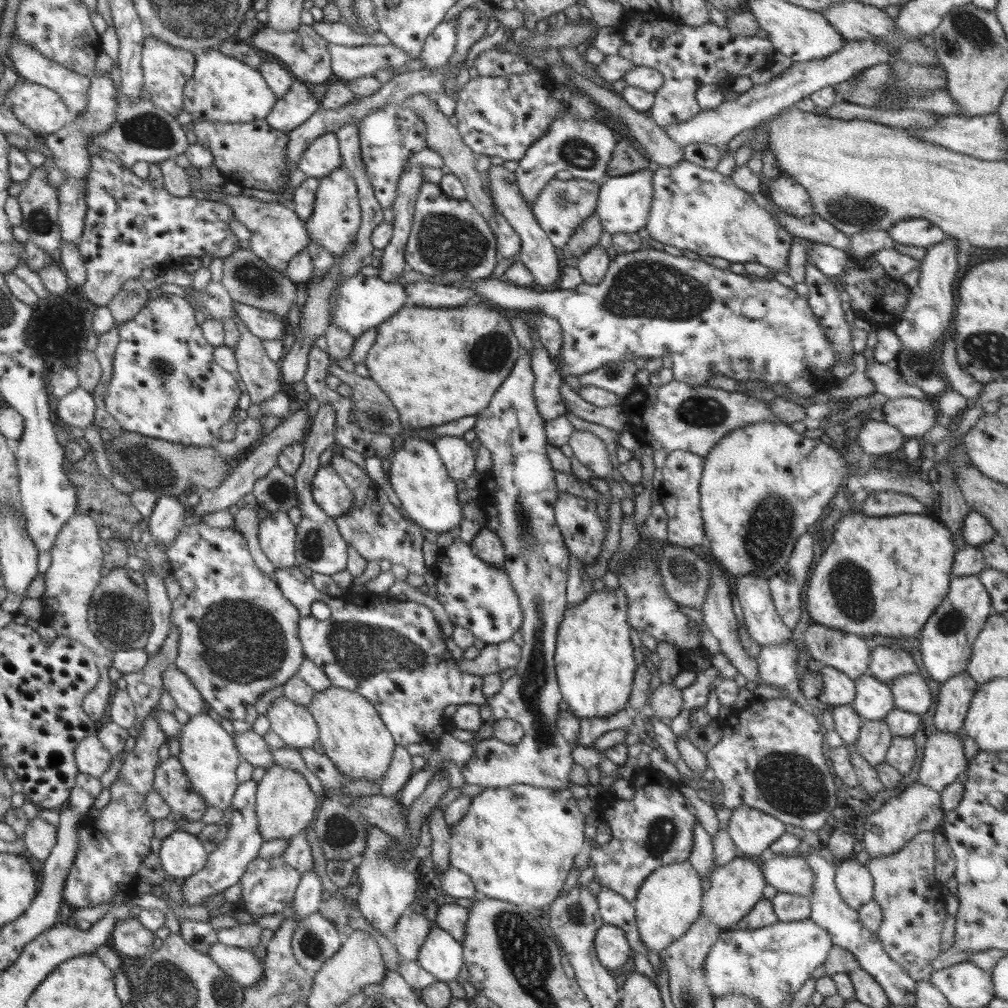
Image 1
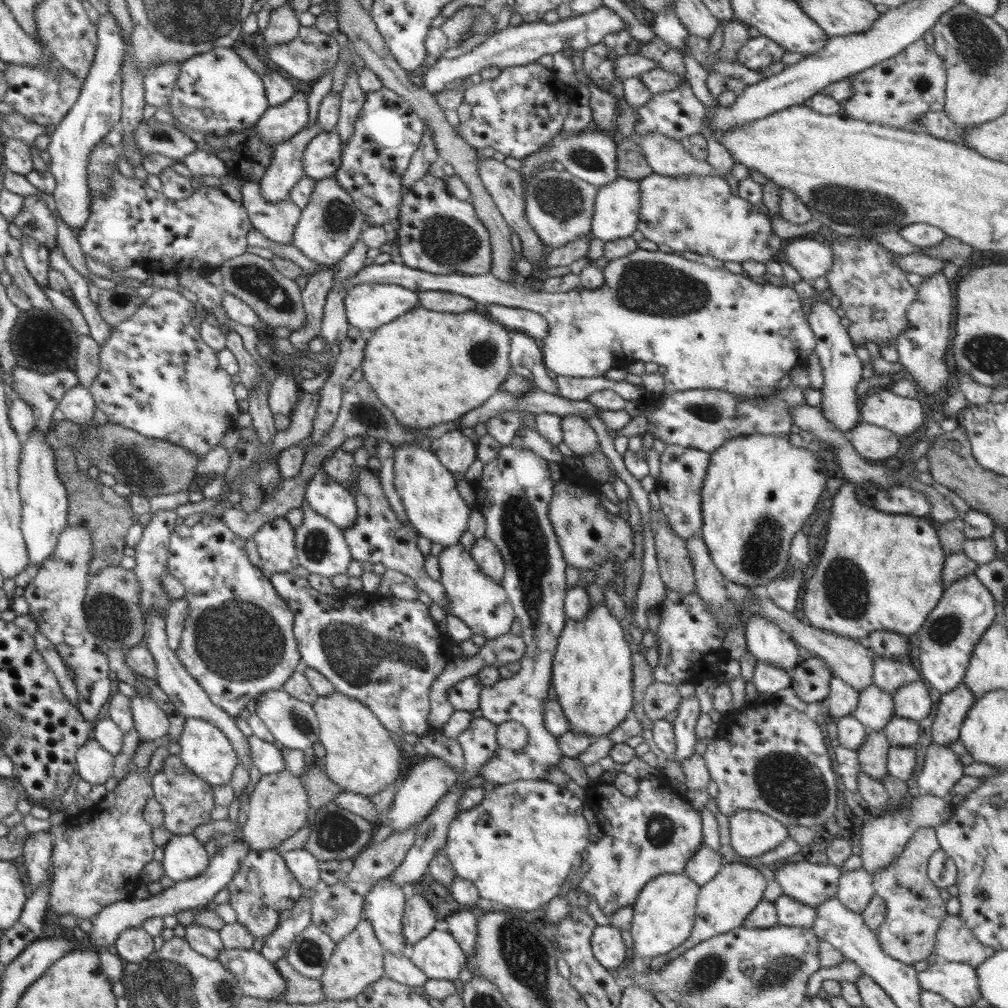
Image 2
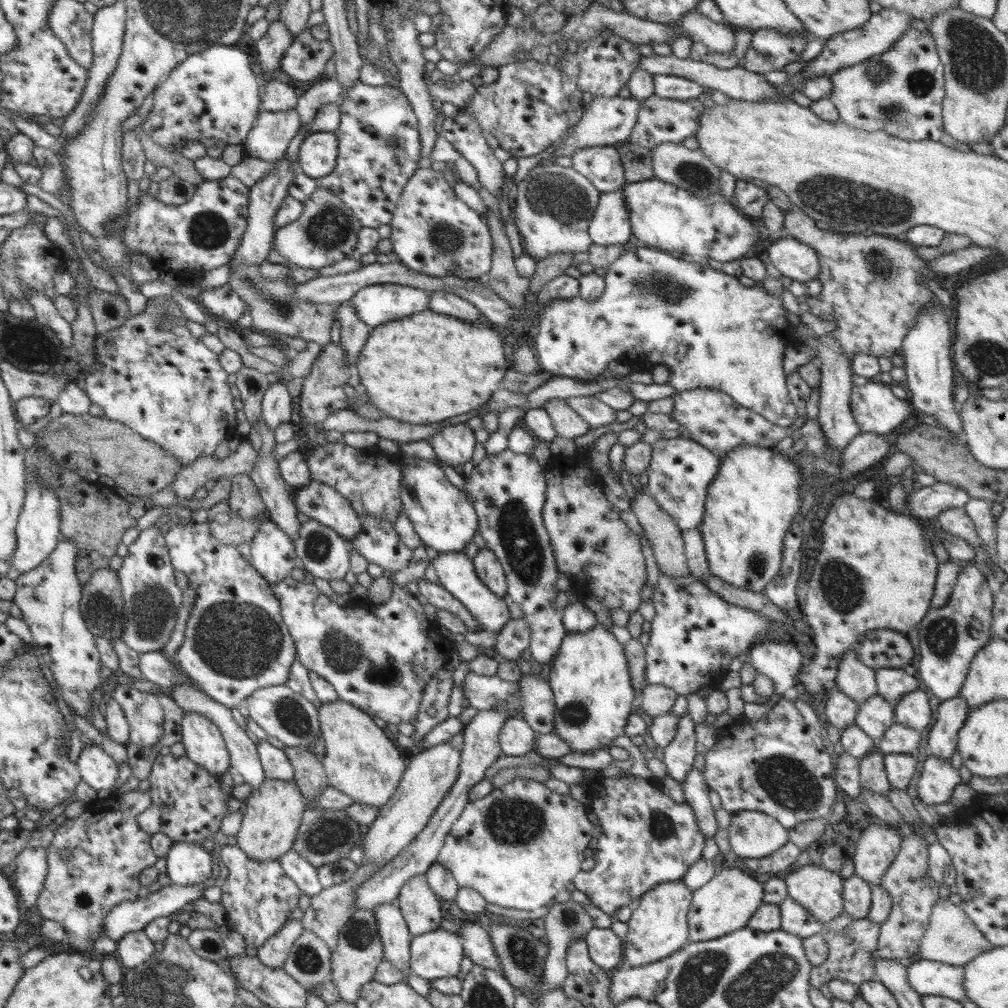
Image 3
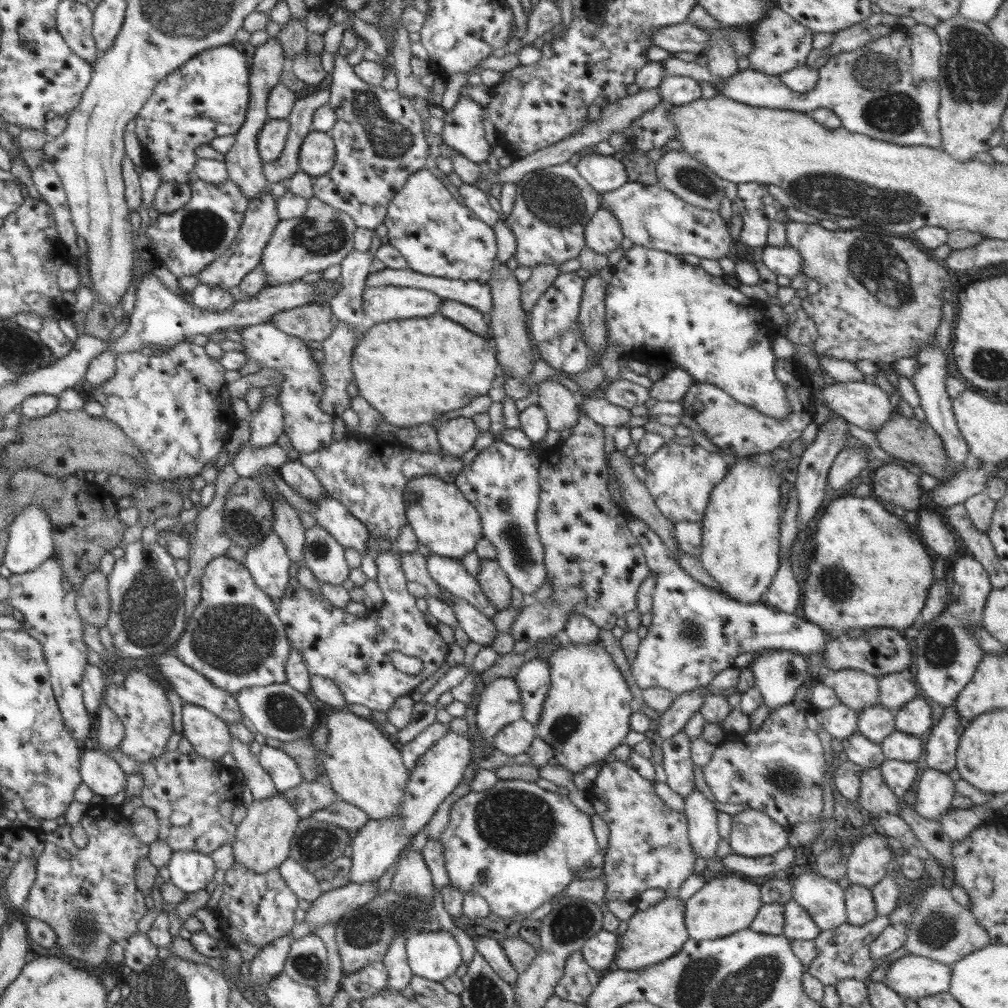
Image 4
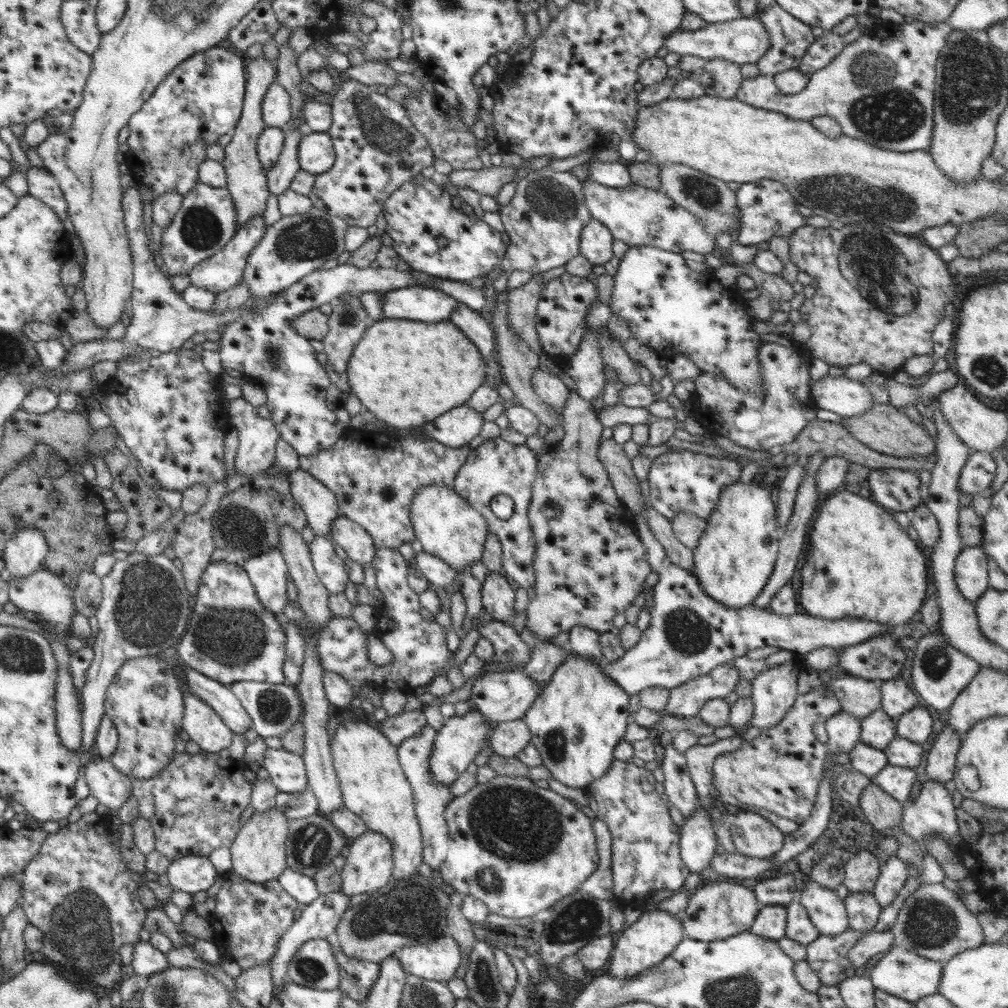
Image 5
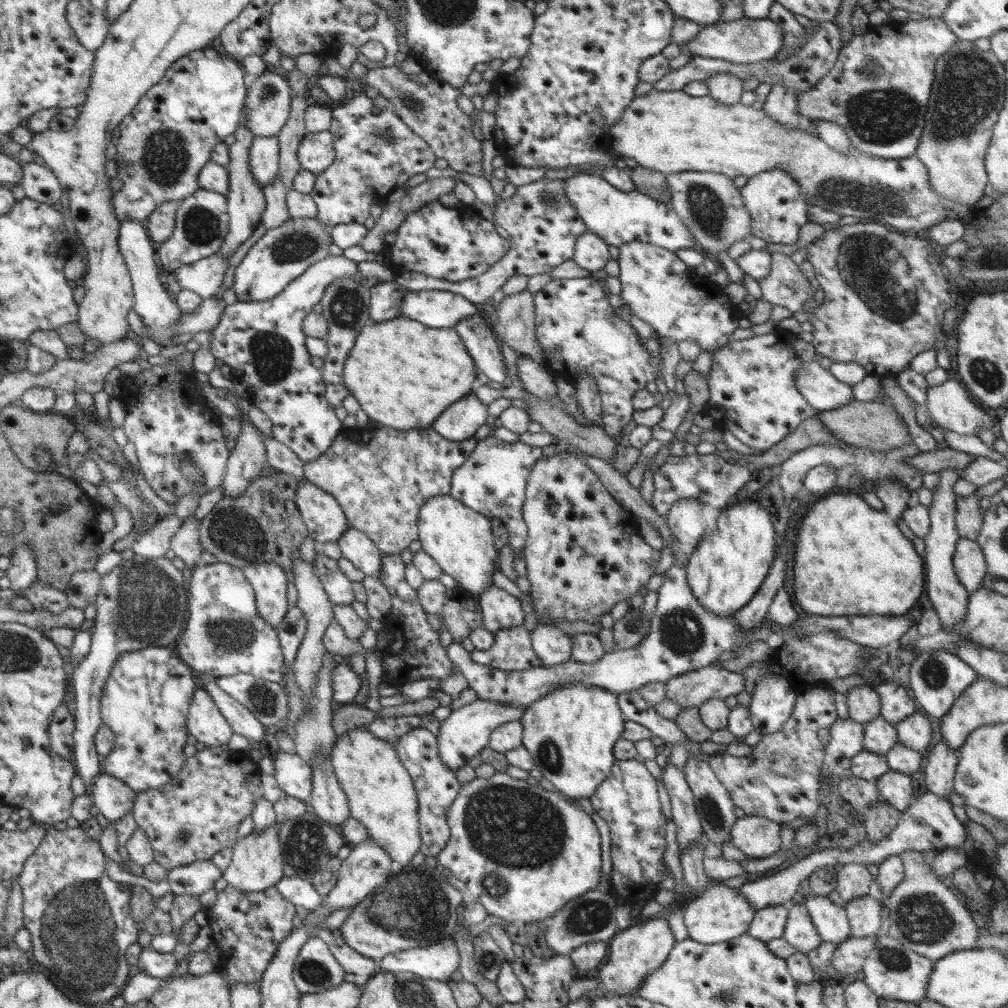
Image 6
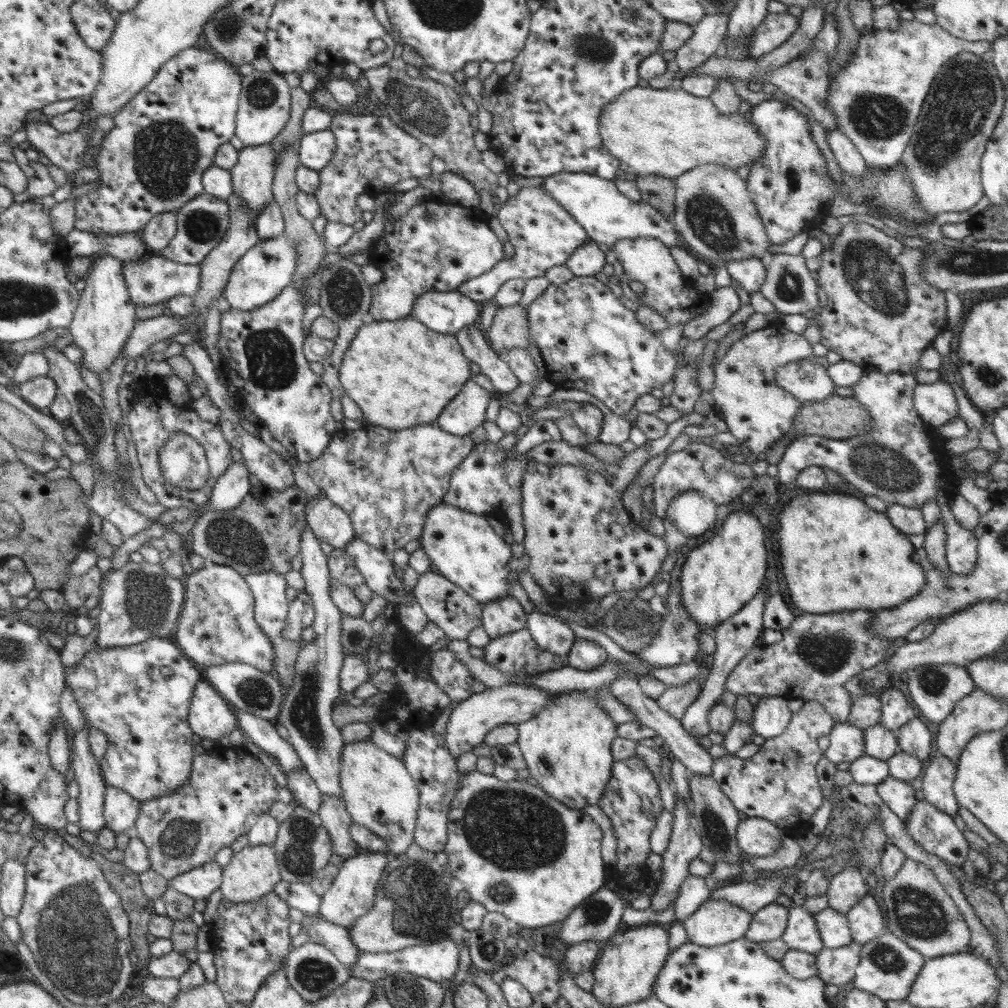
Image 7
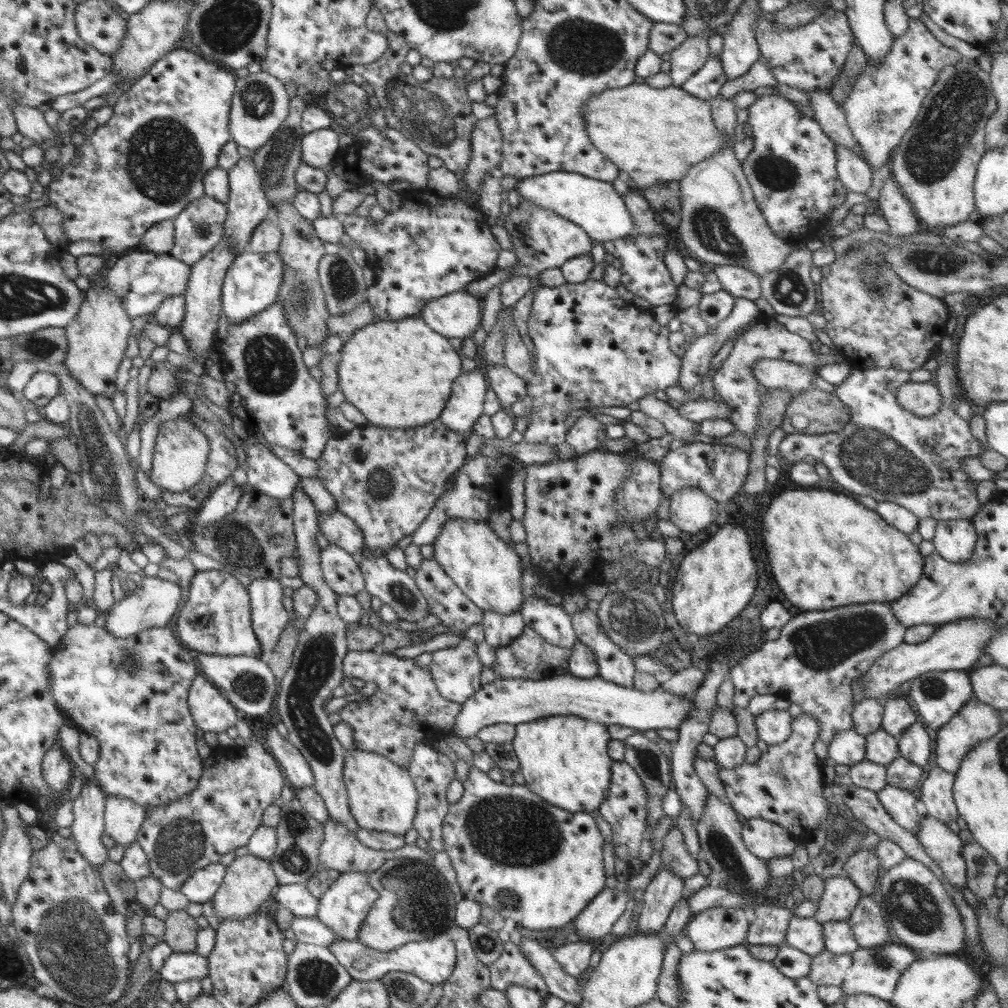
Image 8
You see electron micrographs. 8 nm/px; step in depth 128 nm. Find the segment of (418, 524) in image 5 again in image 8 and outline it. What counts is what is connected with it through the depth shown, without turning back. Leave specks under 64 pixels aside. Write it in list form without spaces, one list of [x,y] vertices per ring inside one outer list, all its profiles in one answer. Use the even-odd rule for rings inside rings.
[[[448,519],[442,526],[436,539],[431,544],[434,548],[433,559],[440,564],[444,572],[462,590],[462,593],[485,612],[498,612],[502,616],[510,616],[520,612],[525,597],[522,592],[522,572],[520,557],[513,547],[500,540],[499,536],[483,521]]]

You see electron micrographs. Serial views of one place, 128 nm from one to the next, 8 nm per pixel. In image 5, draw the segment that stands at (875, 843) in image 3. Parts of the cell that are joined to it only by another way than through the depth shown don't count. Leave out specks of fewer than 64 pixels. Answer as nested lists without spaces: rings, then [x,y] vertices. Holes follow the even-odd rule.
[[[868,849],[859,850],[846,862],[842,884],[849,892],[871,892],[880,874],[878,858]]]

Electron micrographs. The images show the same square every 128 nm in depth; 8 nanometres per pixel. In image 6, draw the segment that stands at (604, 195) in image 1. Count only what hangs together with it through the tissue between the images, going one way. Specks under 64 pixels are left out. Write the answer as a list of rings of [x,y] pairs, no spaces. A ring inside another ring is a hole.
[[[586,230],[576,240],[572,259],[588,273],[596,272],[596,270],[602,270],[611,258],[608,248],[604,240],[600,240],[594,232]]]

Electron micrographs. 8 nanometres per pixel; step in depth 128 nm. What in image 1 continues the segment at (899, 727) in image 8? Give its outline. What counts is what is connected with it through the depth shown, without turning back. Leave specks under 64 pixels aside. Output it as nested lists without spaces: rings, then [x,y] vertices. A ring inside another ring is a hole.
[[[876,646],[871,652],[869,672],[874,678],[890,684],[897,676],[916,674],[919,671],[908,652]]]

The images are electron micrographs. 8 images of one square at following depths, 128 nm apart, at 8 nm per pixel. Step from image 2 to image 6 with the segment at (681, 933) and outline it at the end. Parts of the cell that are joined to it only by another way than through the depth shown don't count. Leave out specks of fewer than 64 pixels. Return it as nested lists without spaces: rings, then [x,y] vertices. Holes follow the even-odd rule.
[[[665,916],[649,919],[637,925],[619,930],[610,941],[610,956],[600,968],[600,983],[604,996],[635,994],[649,972],[655,971],[666,962],[675,945],[675,938]]]

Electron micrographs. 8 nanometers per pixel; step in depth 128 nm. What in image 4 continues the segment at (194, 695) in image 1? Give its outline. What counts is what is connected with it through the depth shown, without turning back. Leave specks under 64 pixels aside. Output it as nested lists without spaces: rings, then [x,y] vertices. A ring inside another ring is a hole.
[[[232,737],[229,752],[236,761],[235,770],[243,774],[246,786],[256,800],[269,799],[277,793],[272,777],[262,768],[258,757],[252,755],[249,745]]]

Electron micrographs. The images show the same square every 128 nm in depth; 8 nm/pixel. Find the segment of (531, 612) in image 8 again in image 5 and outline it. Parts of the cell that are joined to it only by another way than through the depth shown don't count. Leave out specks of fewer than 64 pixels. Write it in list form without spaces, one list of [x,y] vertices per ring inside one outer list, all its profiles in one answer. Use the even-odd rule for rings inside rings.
[[[553,638],[548,641],[540,641],[532,649],[530,662],[524,666],[522,671],[535,682],[546,684],[568,656],[570,654],[564,648],[553,644]]]

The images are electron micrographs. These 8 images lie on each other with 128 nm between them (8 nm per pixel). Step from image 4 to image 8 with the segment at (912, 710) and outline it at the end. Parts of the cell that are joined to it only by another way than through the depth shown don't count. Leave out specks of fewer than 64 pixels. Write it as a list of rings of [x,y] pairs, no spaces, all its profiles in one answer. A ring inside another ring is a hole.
[[[920,723],[908,726],[908,730],[897,741],[899,756],[915,765],[927,768],[930,766],[932,738]]]

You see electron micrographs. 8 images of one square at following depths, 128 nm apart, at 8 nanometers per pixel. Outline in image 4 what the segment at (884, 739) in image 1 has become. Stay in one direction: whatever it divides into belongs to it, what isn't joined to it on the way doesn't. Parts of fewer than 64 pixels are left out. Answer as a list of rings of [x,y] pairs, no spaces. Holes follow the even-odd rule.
[[[878,767],[864,769],[860,780],[860,794],[857,801],[864,810],[876,818],[884,813],[899,815],[899,797],[884,782]]]

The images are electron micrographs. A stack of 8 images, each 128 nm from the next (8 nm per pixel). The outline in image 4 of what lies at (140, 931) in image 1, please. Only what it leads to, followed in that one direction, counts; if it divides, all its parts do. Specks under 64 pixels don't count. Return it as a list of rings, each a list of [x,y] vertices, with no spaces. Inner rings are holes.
[[[144,933],[129,936],[124,942],[124,961],[132,971],[142,972],[158,958],[158,947]]]

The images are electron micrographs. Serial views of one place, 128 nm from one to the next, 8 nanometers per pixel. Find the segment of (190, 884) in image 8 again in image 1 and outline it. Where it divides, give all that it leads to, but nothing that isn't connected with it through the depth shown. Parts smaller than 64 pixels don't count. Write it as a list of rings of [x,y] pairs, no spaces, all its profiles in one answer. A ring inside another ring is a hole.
[[[180,828],[162,839],[159,859],[164,872],[177,879],[198,873],[207,864],[208,853],[197,835]]]

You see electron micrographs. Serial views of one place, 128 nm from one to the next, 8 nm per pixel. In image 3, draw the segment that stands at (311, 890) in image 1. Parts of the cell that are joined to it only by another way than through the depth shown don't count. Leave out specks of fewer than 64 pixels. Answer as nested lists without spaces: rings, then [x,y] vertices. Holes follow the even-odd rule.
[[[292,919],[257,948],[256,957],[270,968],[282,968],[294,941],[305,931],[300,920]]]

